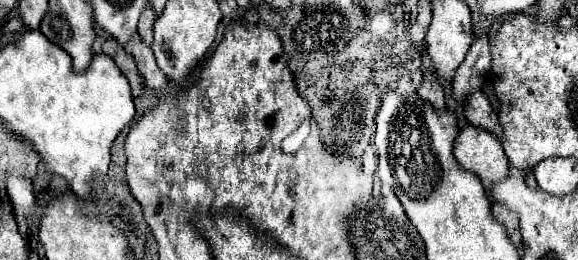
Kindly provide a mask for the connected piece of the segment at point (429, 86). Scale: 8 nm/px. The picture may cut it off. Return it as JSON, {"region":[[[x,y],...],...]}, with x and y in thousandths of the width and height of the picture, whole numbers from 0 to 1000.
{"region":[[[742,277],[735,285],[735,308],[725,338],[725,369],[739,392],[746,392],[746,408],[753,423],[770,423],[770,377],[766,377],[766,338],[760,331],[760,315],[753,308],[753,292]]]}

